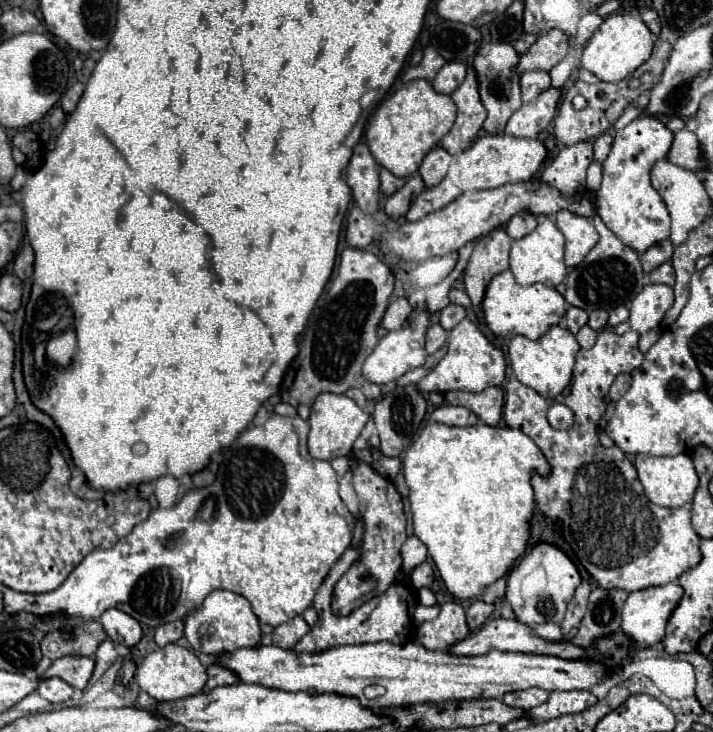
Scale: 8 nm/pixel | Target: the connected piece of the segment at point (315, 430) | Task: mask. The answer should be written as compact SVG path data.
M322 392L310 412L310 432L308 432L308 452L318 460L332 460L336 456L346 456L352 450L354 440L360 436L364 424L368 422L368 414L346 394L330 394Z

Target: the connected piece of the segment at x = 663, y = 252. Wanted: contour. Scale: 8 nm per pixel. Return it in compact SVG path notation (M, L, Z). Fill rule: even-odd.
M664 240L664 242L658 242L654 246L650 246L642 256L642 268L646 274L650 274L654 268L658 268L660 264L668 262L672 258L672 252L674 252L674 246L670 244L670 240Z

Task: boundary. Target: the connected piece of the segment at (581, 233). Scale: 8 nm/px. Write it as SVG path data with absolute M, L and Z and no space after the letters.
M570 210L556 212L556 224L566 238L566 266L578 266L598 242L598 232L594 230L590 218L578 216Z

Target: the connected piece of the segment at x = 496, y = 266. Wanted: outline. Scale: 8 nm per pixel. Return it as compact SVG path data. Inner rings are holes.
M498 228L476 240L476 248L474 248L474 252L468 260L466 272L464 272L466 274L464 286L466 286L466 294L470 296L480 320L484 320L482 310L480 310L484 290L496 274L500 274L508 268L510 246L512 246L512 240L510 240L510 236L506 236L504 228Z

